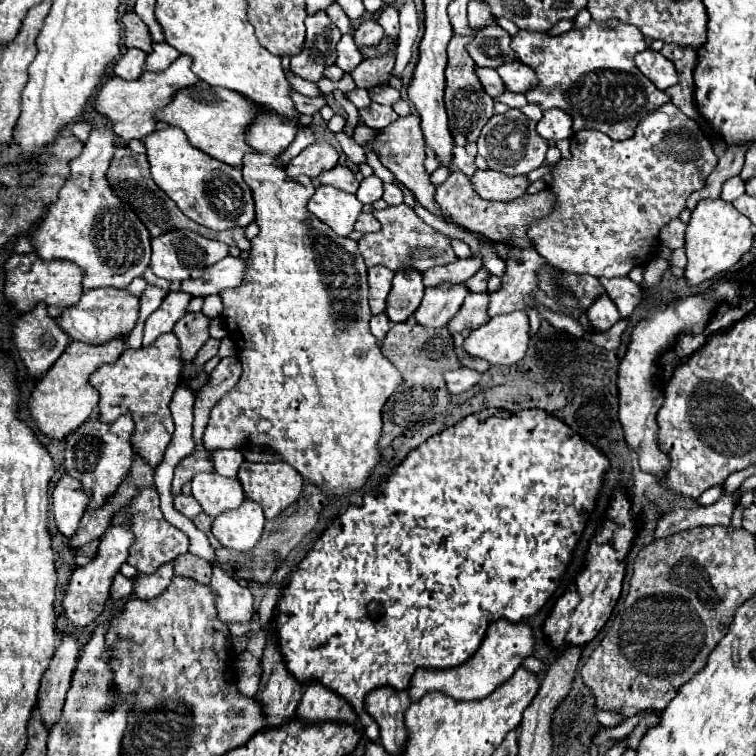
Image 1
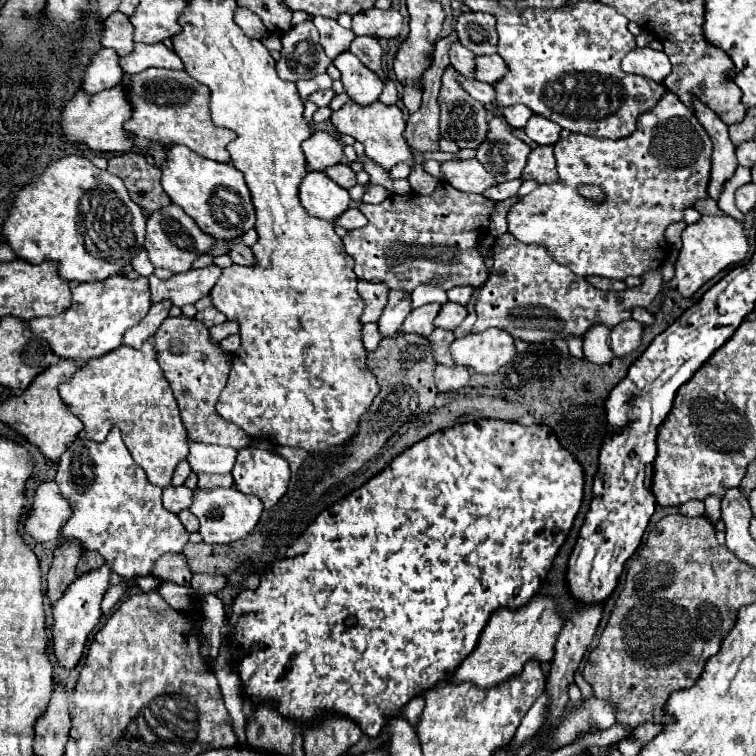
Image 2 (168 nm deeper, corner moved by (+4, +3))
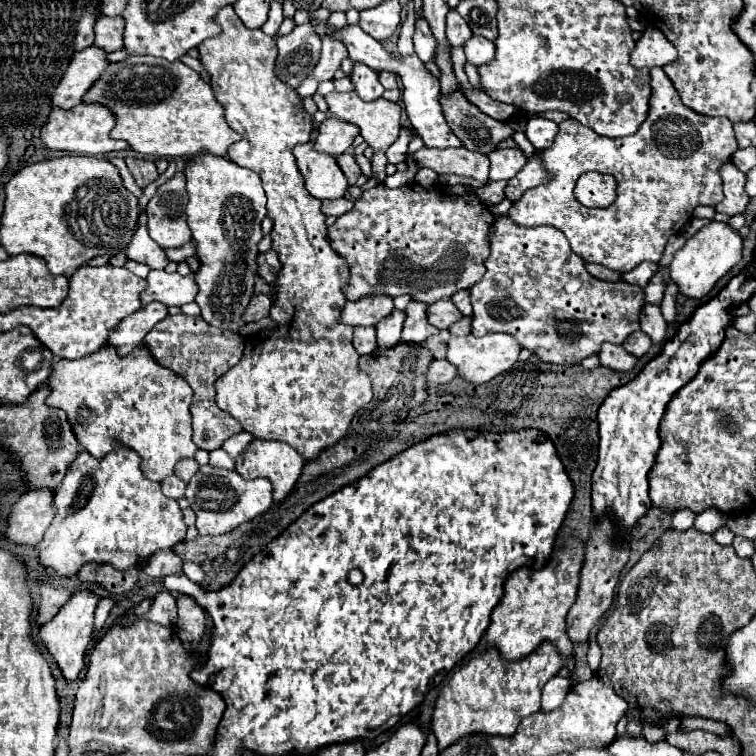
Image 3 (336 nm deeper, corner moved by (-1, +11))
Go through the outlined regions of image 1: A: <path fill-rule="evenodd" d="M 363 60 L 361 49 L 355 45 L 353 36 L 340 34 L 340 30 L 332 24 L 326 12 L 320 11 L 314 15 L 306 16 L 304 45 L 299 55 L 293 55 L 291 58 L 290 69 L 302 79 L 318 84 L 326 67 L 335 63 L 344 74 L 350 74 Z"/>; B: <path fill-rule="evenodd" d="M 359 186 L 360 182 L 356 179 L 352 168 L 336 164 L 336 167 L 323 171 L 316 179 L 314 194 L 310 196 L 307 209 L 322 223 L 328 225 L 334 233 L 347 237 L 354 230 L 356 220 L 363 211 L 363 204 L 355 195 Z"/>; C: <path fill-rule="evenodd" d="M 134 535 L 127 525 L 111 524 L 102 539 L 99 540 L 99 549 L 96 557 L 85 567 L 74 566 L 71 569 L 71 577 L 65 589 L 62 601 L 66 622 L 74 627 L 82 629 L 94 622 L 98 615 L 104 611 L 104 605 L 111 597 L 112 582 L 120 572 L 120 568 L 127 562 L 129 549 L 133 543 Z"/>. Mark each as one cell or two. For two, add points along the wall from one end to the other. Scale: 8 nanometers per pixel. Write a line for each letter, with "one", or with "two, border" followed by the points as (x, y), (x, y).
A: two, border (342, 35), (335, 46), (335, 62)
B: two, border (316, 183), (329, 184), (354, 194)
C: one

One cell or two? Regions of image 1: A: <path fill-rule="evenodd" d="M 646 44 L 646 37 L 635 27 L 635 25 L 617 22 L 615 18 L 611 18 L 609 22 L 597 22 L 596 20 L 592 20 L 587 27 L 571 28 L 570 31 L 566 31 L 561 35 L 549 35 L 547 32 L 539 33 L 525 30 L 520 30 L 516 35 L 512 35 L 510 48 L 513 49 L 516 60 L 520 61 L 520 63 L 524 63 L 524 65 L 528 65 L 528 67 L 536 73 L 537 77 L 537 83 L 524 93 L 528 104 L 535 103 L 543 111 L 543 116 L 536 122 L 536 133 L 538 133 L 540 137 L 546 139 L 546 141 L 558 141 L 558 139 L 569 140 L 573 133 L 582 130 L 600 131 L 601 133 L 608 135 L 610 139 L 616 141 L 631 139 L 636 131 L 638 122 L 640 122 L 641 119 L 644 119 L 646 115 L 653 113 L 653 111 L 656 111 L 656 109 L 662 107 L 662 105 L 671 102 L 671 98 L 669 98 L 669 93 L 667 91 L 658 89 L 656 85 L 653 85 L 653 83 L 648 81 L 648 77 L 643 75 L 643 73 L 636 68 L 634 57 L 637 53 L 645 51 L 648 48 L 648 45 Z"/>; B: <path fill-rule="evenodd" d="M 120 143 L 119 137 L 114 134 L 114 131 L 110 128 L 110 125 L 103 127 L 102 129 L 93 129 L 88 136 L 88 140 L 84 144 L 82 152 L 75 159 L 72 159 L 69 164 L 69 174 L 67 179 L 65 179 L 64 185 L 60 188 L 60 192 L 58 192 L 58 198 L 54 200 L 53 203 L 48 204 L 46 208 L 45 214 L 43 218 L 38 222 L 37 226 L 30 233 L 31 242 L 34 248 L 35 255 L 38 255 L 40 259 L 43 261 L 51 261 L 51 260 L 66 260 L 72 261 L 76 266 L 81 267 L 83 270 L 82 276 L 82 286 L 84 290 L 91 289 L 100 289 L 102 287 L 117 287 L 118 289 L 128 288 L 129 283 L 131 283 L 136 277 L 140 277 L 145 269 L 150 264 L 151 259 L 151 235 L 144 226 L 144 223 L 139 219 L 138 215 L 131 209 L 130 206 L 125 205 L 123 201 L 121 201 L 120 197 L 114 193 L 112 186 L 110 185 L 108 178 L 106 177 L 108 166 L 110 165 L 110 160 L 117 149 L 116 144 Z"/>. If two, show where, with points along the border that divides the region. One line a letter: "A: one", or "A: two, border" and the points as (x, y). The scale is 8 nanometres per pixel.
A: two, border (543, 111), (553, 107), (563, 110), (571, 119), (571, 128), (575, 131)
B: one

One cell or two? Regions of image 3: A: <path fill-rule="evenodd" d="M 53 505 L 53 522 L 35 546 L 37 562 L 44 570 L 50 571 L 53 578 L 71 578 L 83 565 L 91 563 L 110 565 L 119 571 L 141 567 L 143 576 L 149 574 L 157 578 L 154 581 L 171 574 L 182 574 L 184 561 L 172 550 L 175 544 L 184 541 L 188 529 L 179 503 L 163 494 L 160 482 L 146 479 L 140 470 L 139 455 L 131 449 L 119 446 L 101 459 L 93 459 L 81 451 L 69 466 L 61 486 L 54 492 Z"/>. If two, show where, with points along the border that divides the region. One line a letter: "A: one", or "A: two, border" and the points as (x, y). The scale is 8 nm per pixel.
A: two, border (171, 549), (158, 549), (141, 566)

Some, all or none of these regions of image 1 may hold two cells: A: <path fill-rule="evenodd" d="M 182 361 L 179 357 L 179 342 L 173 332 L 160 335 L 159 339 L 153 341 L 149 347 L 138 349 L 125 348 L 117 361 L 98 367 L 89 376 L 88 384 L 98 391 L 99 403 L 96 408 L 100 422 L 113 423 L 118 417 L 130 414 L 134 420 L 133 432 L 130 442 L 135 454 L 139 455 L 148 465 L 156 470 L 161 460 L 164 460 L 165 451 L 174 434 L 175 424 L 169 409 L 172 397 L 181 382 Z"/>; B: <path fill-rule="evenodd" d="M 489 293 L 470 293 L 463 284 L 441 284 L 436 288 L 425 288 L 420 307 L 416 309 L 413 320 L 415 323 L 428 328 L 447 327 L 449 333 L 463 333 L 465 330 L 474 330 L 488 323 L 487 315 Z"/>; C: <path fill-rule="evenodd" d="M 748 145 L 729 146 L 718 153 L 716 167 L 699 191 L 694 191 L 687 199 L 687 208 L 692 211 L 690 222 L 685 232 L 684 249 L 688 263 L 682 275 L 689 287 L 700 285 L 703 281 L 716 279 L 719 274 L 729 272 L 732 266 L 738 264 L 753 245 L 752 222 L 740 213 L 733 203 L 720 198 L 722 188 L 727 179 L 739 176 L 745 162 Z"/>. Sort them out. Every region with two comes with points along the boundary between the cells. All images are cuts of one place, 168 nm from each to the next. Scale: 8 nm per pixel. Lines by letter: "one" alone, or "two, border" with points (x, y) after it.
A: one
B: two, border (469, 292), (458, 309), (446, 325)
C: two, border (719, 198), (703, 198), (692, 211)

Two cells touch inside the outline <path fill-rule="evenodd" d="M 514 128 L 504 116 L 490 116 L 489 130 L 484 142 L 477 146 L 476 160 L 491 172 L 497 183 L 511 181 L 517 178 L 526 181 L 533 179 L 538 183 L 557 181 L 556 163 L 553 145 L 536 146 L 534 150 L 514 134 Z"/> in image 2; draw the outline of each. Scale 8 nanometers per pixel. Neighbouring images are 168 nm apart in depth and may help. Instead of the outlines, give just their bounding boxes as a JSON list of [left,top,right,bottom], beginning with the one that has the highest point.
[[476,116,532,183],[521,145,557,183]]

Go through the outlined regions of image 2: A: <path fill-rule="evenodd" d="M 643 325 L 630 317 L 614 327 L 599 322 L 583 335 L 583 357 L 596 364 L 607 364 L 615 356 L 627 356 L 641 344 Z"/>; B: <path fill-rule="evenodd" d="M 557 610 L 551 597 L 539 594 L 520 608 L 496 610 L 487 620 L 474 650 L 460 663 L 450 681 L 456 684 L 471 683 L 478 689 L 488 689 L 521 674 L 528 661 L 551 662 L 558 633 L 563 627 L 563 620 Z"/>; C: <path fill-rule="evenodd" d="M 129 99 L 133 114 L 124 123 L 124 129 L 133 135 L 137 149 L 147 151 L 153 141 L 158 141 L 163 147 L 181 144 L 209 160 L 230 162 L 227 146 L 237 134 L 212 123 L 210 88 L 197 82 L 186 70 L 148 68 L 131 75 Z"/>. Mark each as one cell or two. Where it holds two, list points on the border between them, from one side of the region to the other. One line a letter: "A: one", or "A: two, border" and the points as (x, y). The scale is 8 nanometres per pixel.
A: two, border (613, 327), (610, 349), (615, 355)
B: one
C: one

